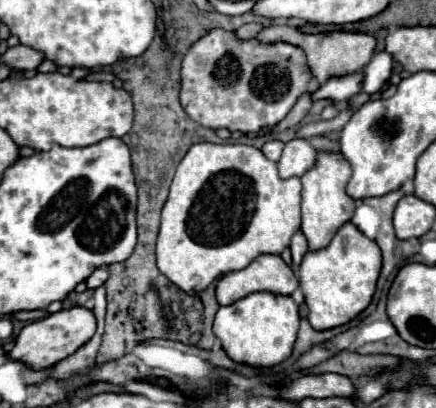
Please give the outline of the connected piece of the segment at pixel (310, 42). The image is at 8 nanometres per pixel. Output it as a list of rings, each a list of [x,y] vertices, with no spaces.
[[[272,26],[264,28],[258,36],[260,42],[288,42],[292,46],[298,46],[306,54],[306,62],[310,66],[312,78],[318,82],[318,86],[326,84],[330,78],[338,76],[348,76],[364,70],[364,66],[370,62],[374,54],[376,40],[370,34],[360,34],[360,32],[330,32],[330,34],[302,34],[296,28],[290,26]]]

